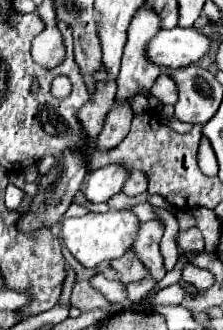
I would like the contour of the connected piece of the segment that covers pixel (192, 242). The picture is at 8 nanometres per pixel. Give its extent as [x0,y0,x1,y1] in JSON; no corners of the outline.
[178,227,204,251]

